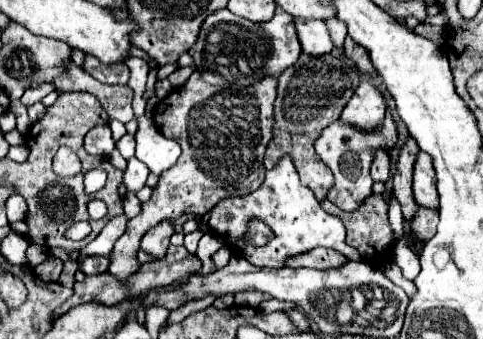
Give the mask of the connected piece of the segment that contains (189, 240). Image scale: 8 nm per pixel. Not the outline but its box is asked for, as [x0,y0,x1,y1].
[184,223,211,254]

